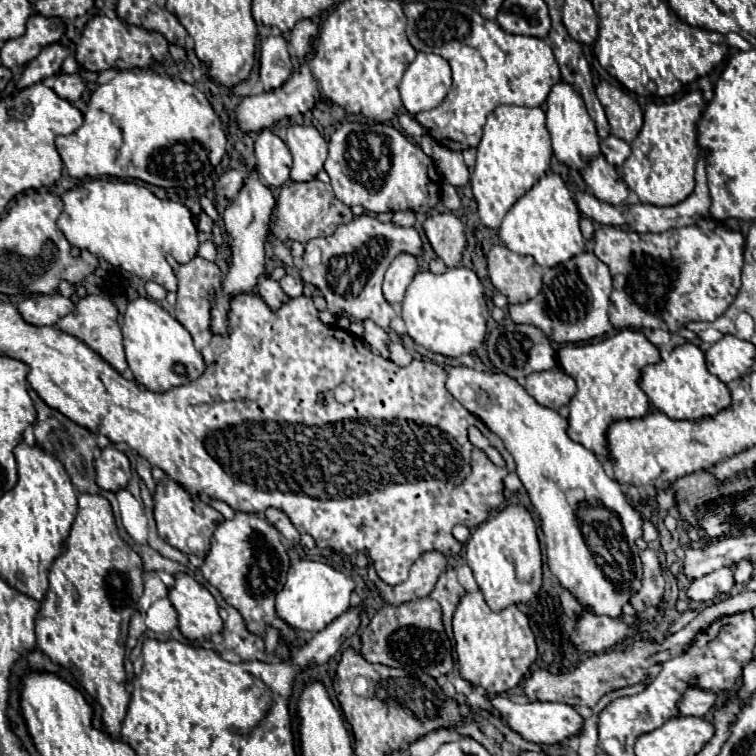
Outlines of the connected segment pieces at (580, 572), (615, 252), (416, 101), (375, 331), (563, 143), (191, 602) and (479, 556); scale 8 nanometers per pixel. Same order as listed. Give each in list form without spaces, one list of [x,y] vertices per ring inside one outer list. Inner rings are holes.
[[[454,366],[448,370],[446,388],[466,410],[476,414],[514,456],[516,474],[528,490],[542,522],[552,574],[580,604],[588,604],[594,614],[620,616],[622,604],[628,602],[628,598],[640,588],[640,570],[636,570],[640,550],[634,540],[642,536],[642,516],[630,506],[628,498],[620,490],[620,484],[606,474],[594,452],[568,438],[566,418],[552,408],[540,406],[514,378],[504,372],[482,372],[466,366]],[[568,488],[582,488],[584,492],[584,500],[578,502],[576,508],[566,500]],[[584,530],[606,530],[608,542],[626,538],[628,572],[624,584],[608,578],[596,564],[594,552],[586,544],[586,534],[582,534]]]
[[[712,218],[700,220],[700,222],[696,222],[692,226],[686,226],[686,228],[672,228],[672,230],[658,232],[658,234],[652,234],[652,232],[638,234],[638,232],[626,232],[622,228],[616,228],[616,226],[602,226],[594,232],[594,254],[610,266],[610,274],[614,278],[614,286],[612,286],[612,294],[610,294],[610,322],[612,322],[614,328],[618,328],[618,330],[622,330],[622,328],[672,330],[674,326],[678,326],[682,322],[690,322],[690,320],[710,320],[712,322],[722,312],[726,312],[726,308],[732,304],[732,300],[734,300],[734,296],[738,294],[738,288],[740,288],[740,272],[742,272],[742,264],[744,264],[744,236],[740,232],[730,230],[722,222],[712,220]]]
[[[420,52],[404,72],[400,96],[404,108],[414,116],[422,110],[432,110],[446,98],[452,86],[450,66],[438,54]]]
[[[364,320],[362,322],[364,326],[364,344],[374,352],[374,354],[380,354],[384,358],[388,358],[388,346],[386,346],[386,340],[388,340],[388,332],[382,330],[380,326],[376,326],[372,320]]]
[[[564,80],[556,82],[546,98],[546,126],[548,126],[550,138],[552,138],[554,154],[566,166],[582,170],[594,156],[598,156],[600,140],[596,134],[596,126],[590,120],[584,100],[578,94],[578,90],[572,84],[566,84]]]
[[[176,574],[176,584],[174,584],[174,588],[170,588],[168,596],[178,612],[178,628],[184,634],[184,638],[200,642],[200,640],[210,640],[210,636],[216,632],[222,632],[224,622],[218,614],[218,604],[214,600],[214,596],[202,584],[198,584],[194,578],[190,578],[188,574]]]
[[[506,506],[482,522],[466,542],[466,562],[490,610],[500,612],[512,604],[530,602],[542,588],[542,554],[536,524],[524,506]]]

